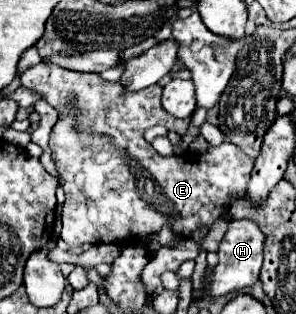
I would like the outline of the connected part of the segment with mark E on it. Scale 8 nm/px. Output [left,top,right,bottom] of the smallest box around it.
[19,63,255,247]

